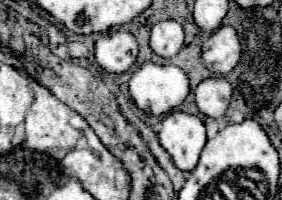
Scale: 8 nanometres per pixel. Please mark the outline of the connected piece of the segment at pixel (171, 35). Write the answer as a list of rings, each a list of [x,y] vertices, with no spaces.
[[[162,20],[156,22],[152,26],[150,32],[150,48],[162,56],[162,58],[170,58],[176,56],[178,50],[184,44],[184,28],[180,22],[176,20]]]

